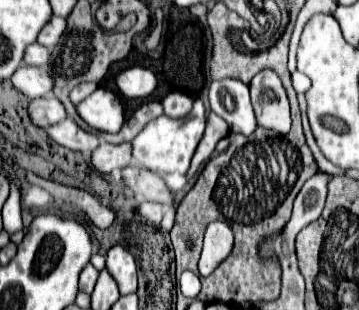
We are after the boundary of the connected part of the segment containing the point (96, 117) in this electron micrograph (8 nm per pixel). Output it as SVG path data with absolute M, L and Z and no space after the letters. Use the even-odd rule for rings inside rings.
M96 89L76 105L78 115L96 131L116 133L124 123L124 109L118 97L108 89Z

